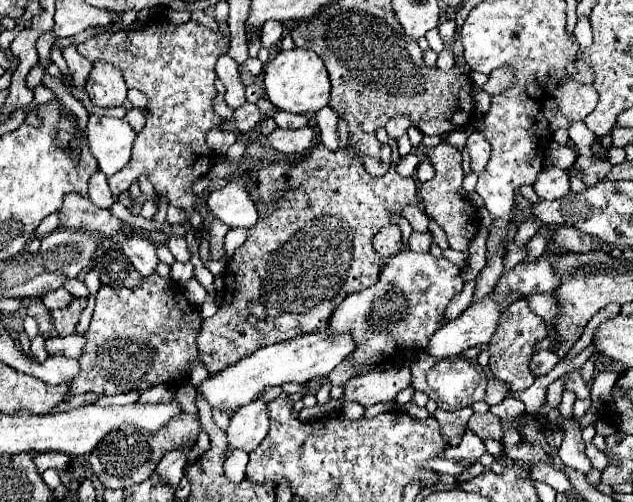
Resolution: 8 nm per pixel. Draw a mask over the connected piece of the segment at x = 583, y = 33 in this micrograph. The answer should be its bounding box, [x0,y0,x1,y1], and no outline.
[574,17,592,51]

